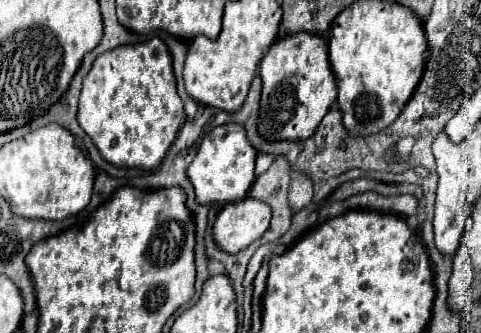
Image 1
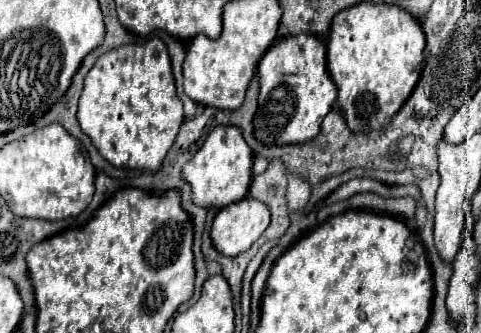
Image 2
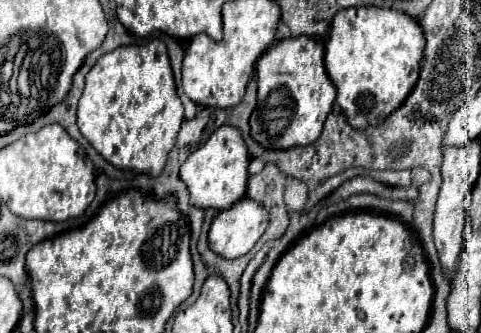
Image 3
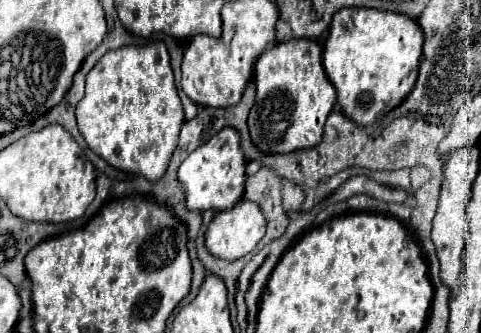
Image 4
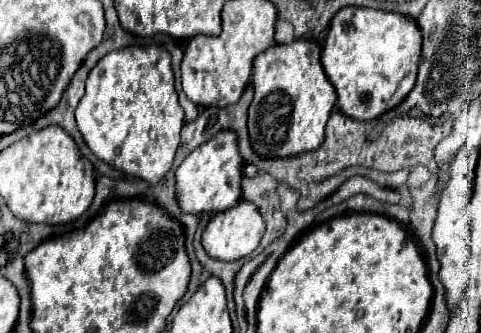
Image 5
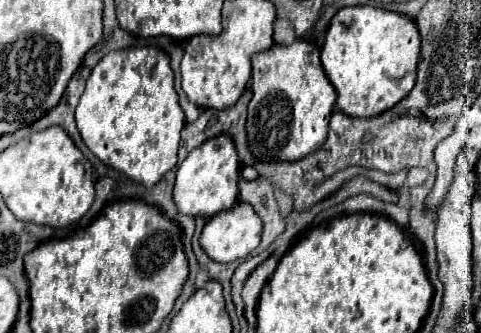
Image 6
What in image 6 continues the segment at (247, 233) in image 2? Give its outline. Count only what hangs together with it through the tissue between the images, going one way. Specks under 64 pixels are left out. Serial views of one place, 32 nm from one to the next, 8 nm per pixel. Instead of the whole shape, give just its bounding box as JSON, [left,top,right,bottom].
[200,204,260,262]

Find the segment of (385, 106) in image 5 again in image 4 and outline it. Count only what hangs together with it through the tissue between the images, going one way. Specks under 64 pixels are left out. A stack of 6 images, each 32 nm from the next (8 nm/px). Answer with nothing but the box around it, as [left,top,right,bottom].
[324,8,424,126]

